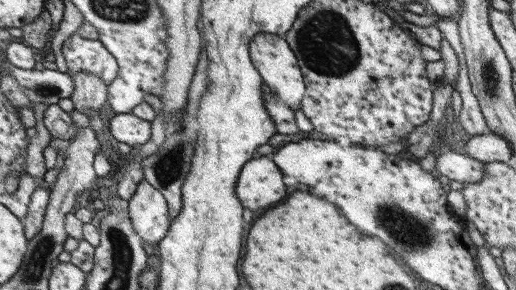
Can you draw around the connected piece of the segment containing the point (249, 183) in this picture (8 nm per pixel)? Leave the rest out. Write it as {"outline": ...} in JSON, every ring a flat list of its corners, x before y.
{"outline":[[260,155,240,171,238,191,240,202,251,211,267,209,287,195,280,166]]}

